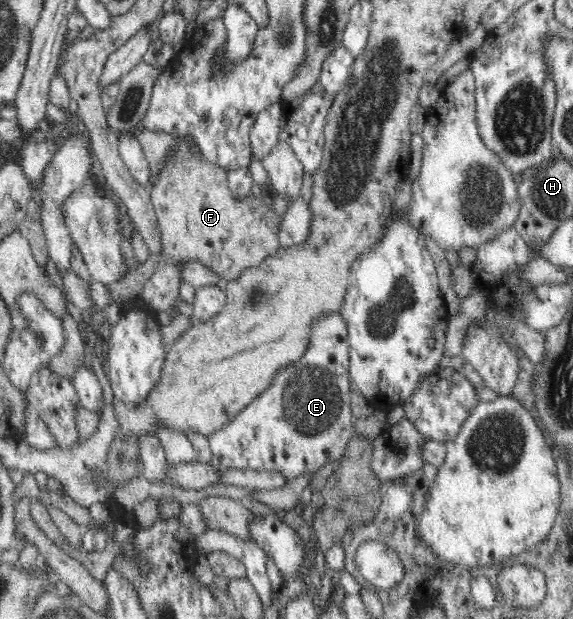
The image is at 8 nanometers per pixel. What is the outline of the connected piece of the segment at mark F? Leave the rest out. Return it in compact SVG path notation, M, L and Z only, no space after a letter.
M190 134L181 135L180 146L175 144L169 151L163 169L155 173L156 178L151 184L150 196L159 222L162 250L158 254L156 270L144 284L141 294L141 299L157 313L167 311L173 319L179 314L175 307L179 299L179 282L182 281L180 270L177 269L179 263L196 261L220 275L224 282L235 280L243 269L259 266L265 257L273 255L280 248L279 225L282 219L272 207L264 206L258 197L249 195L242 200L235 198L227 186L226 169L207 161L203 155L197 155L198 148L189 150L188 143L183 141L184 137L190 144L195 140Z

